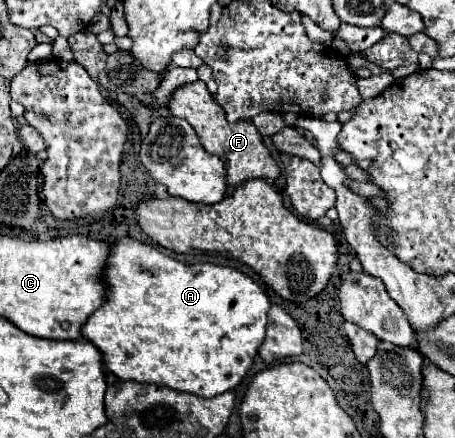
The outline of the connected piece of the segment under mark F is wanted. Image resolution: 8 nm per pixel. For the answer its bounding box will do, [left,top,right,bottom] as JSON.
[168,80,280,186]

